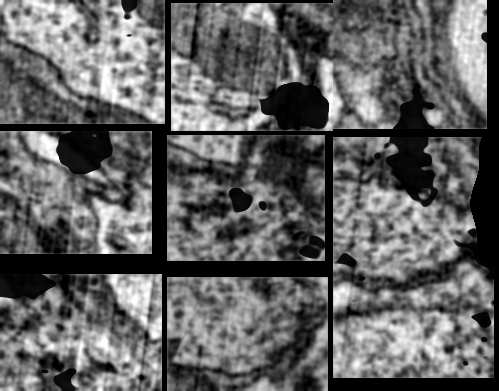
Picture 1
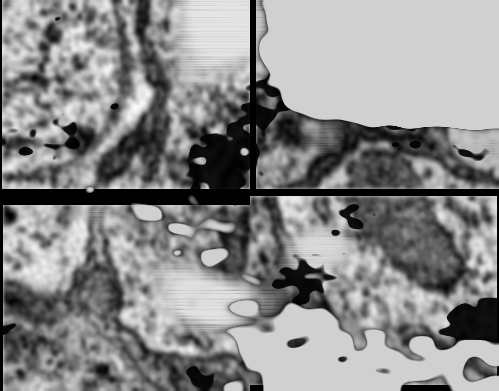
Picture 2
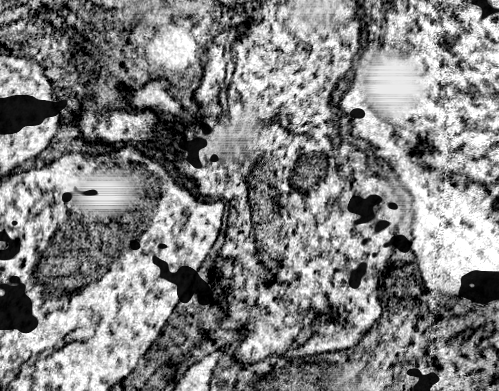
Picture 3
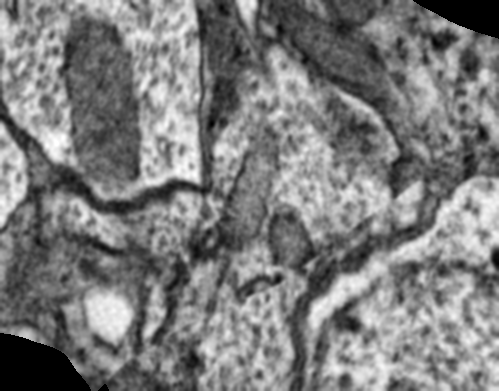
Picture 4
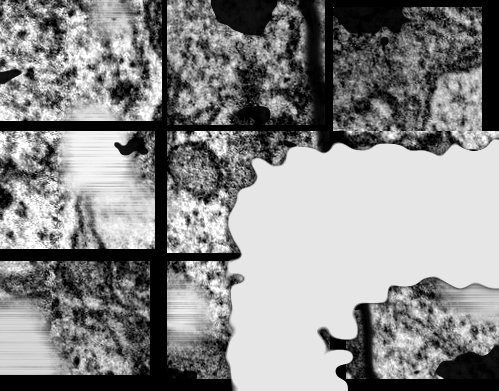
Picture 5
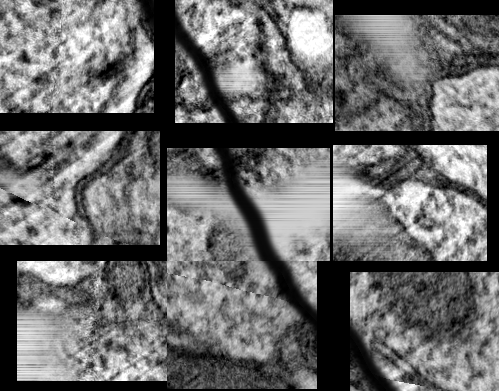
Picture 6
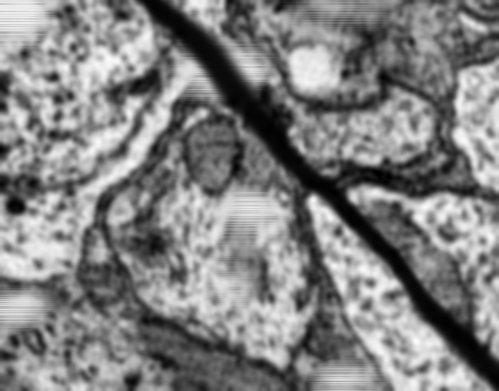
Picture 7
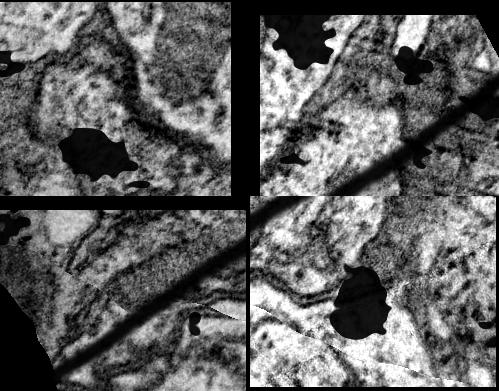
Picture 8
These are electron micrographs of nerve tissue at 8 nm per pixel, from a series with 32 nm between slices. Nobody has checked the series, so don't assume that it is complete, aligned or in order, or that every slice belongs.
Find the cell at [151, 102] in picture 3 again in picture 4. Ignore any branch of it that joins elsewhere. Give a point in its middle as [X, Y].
[107, 259]

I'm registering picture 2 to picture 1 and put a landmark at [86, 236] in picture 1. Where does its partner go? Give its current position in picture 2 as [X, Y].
[210, 364]

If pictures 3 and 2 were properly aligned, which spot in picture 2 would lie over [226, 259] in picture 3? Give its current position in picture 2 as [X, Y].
[276, 253]

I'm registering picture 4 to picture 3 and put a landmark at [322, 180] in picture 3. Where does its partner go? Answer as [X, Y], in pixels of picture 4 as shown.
[304, 237]

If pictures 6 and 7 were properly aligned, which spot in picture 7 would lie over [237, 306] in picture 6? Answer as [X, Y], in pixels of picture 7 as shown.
[245, 308]

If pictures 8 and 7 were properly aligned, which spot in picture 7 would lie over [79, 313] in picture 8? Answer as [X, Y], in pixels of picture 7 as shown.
[247, 21]

